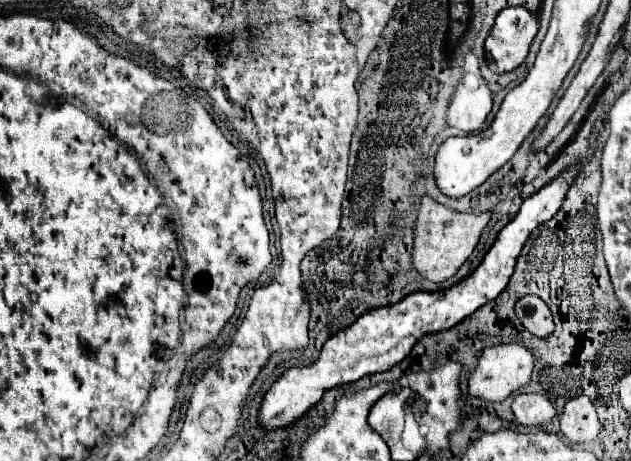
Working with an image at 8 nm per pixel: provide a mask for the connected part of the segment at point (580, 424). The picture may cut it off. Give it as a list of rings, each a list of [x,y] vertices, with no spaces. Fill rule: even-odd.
[[[576,396],[566,402],[560,418],[562,434],[572,442],[592,442],[602,430],[602,424],[596,414],[596,406],[588,396]]]

